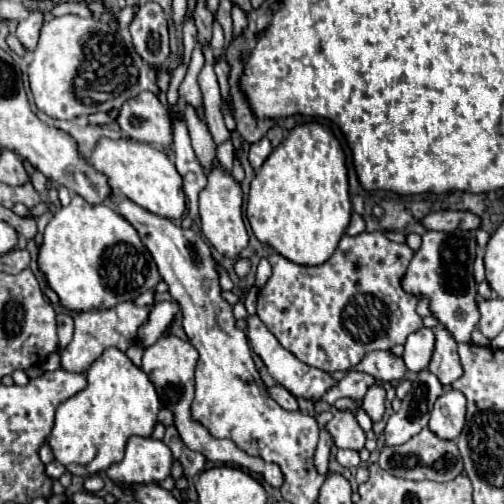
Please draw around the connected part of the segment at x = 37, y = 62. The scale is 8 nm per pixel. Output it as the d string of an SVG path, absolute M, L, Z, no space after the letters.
M76 14L58 16L44 22L38 46L34 50L34 58L28 66L28 78L30 78L30 90L38 110L58 120L74 120L78 116L90 116L96 112L120 110L126 100L138 96L144 90L152 90L154 94L158 94L158 86L150 74L150 68L136 54L130 42L126 42L126 46L122 44L118 30L114 30L106 22L100 22L94 18L80 18Z

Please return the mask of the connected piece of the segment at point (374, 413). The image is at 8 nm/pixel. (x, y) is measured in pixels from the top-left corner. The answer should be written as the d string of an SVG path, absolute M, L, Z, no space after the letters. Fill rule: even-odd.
M372 384L362 398L362 410L370 416L372 422L380 422L386 412L384 402L386 402L386 390L382 388L382 384Z

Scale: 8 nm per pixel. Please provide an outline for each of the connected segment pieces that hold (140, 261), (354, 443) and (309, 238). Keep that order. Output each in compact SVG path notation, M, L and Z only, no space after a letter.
M74 196L68 206L58 208L58 212L44 228L44 240L38 248L38 268L46 276L48 286L58 294L60 304L70 312L106 310L120 302L134 300L160 282L160 272L148 248L142 244L136 228L124 216L114 212L108 204L90 206L80 196Z
M336 410L332 420L324 426L332 438L336 448L350 448L350 450L360 450L364 446L366 434L362 432L362 428L358 426L356 418L352 412L342 412Z
M306 122L294 126L288 132L288 136L280 142L280 146L272 150L264 166L256 172L248 194L246 216L260 242L270 244L278 254L286 256L296 264L318 266L334 254L340 238L348 228L352 216L352 202L348 192L346 156L342 144L328 126L318 122Z

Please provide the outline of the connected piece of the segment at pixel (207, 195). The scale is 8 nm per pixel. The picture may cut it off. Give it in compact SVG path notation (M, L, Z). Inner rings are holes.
M214 158L212 170L206 174L208 184L200 192L200 222L202 222L202 234L208 238L208 242L224 256L238 258L238 254L248 246L248 232L242 218L242 188L232 178L232 174L226 174L218 160Z

